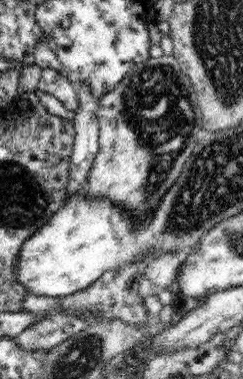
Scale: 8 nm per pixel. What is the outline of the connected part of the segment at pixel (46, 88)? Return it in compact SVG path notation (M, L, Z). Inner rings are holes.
M42 69L42 75L36 89L56 97L60 103L68 110L77 110L77 95L75 84L53 69Z

